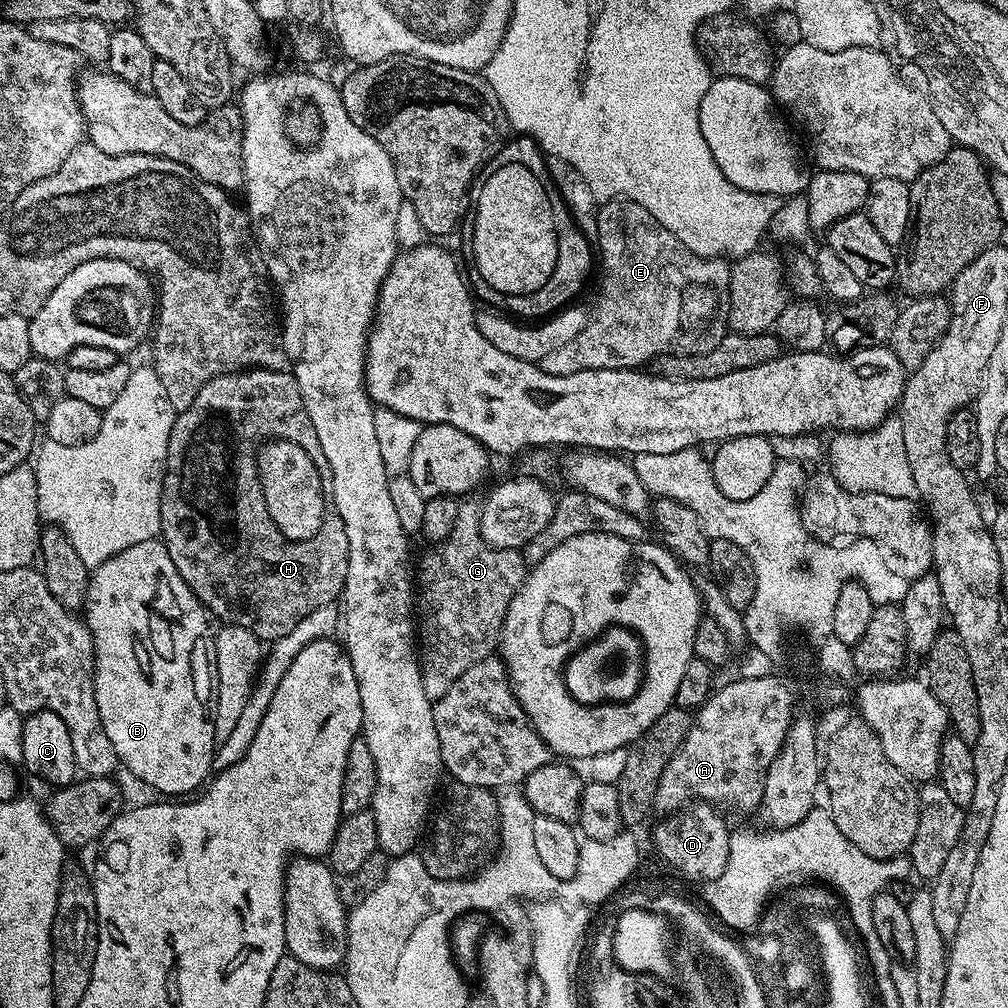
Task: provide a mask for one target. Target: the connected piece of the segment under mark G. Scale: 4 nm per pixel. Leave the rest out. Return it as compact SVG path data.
M461 503L454 530L445 540L439 541L424 557L418 560L418 659L422 674L422 690L435 702L454 686L454 682L474 662L493 655L500 642L500 631L506 610L514 594L524 584L526 565L524 557L514 548L492 548L480 533L478 508L474 503Z

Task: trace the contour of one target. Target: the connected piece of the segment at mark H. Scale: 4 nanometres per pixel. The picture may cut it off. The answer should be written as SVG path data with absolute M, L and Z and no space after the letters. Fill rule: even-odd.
M246 368L210 378L210 382L198 390L194 402L190 402L186 411L177 415L170 430L160 499L159 539L164 541L170 562L174 562L186 586L192 588L192 593L215 619L217 616L224 624L242 626L262 642L290 634L290 630L294 630L306 614L318 610L318 606L333 603L344 591L346 566L350 562L350 546L346 542L346 530L340 516L325 515L324 525L309 540L287 540L270 518L260 477L250 474L250 460L248 464L247 454L240 452L244 444L255 445L270 440L289 440L302 446L302 450L310 454L314 466L327 469L326 454L322 454L314 422L310 422L310 414L306 414L298 382L291 371ZM220 448L224 452L236 452L228 464L232 471L228 476L232 483L232 500L220 500Z

